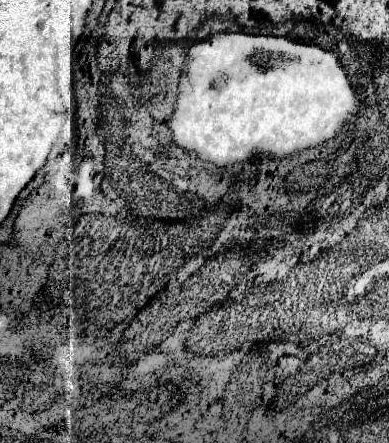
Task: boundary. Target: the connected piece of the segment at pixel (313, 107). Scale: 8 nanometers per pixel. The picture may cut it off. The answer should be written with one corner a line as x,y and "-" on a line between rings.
216,34
190,46
178,86
176,108
168,126
178,146
196,150
204,162
228,166
262,152
272,158
284,158
298,150
318,146
338,132
344,132
362,110
358,92
352,90
336,54
282,36

